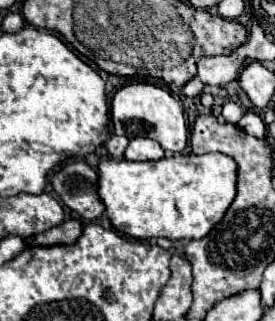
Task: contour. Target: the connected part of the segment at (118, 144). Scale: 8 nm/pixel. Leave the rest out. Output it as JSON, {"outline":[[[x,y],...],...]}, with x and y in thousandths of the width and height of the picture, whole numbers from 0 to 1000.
{"outline":[[[411,417],[411,424],[396,424],[396,436],[382,442],[382,461],[396,467],[396,480],[404,480],[411,492],[447,492],[462,449],[469,449],[469,436],[462,436],[455,424],[418,424],[418,417]]]}

